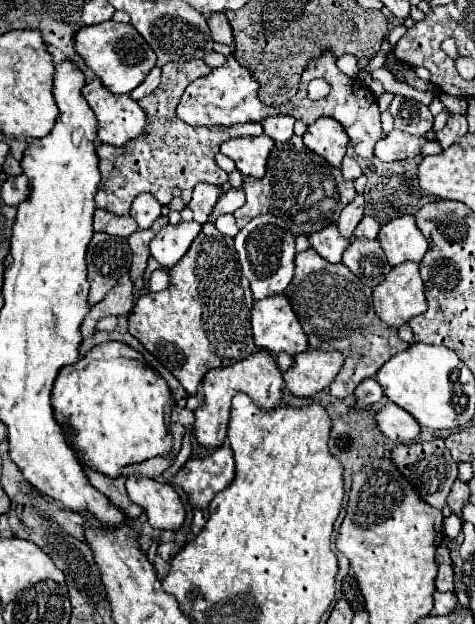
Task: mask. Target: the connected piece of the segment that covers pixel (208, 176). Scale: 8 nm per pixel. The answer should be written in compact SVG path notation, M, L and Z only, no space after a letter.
M202 59L186 61L186 63L166 63L162 67L162 81L156 91L148 97L140 99L148 125L144 133L124 147L98 145L96 153L100 159L102 181L96 193L96 207L106 209L114 215L128 215L130 205L136 195L152 193L160 205L168 205L172 201L172 191L182 191L182 201L188 205L192 189L196 183L212 183L222 185L228 181L228 173L216 167L214 155L218 153L220 143L232 137L258 136L262 127L260 123L246 123L238 127L190 127L176 117L176 105L182 95L182 87L190 85L194 79L210 73L210 67Z

